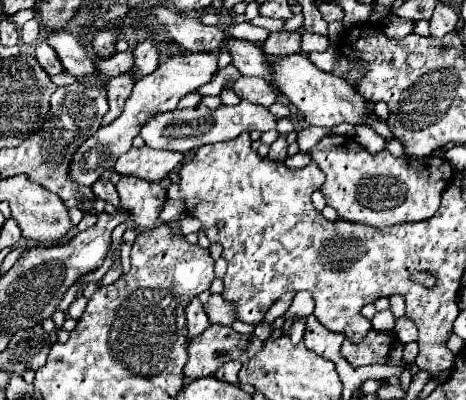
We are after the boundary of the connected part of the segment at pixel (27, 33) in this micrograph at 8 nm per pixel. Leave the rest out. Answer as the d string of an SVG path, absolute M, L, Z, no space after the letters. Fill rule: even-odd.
M32 19L24 24L21 30L21 37L24 43L35 46L40 34L39 22Z

